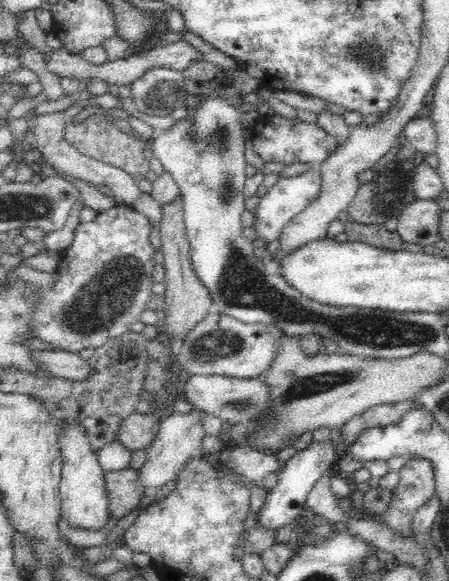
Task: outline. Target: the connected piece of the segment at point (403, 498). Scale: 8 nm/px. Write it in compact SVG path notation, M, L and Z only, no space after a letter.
M408 459L399 471L399 482L391 490L383 521L399 536L411 536L409 520L433 495L433 467L425 460Z

